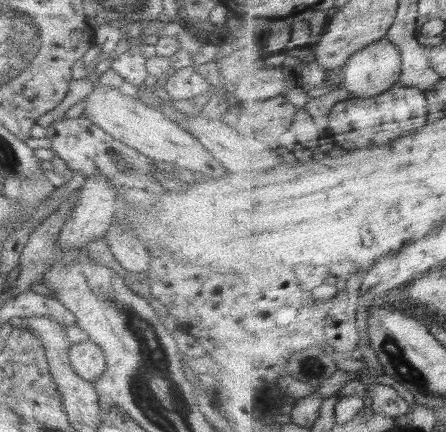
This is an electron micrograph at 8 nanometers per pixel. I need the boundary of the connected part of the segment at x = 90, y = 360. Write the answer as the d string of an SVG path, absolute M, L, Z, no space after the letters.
M90 339L73 344L68 354L70 364L79 377L93 382L102 379L102 374L106 373L104 351Z

